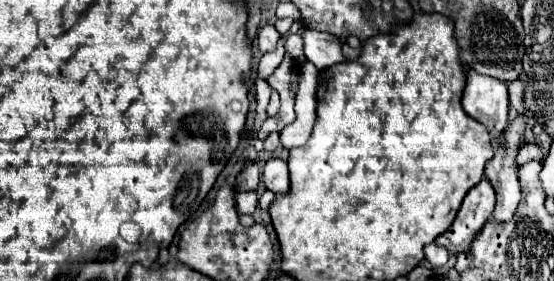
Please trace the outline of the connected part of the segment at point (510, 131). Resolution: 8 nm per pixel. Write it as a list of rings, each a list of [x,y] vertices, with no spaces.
[[[517,115],[509,123],[509,127],[503,131],[503,141],[501,141],[499,151],[485,165],[485,177],[489,177],[489,181],[497,193],[497,205],[495,205],[495,211],[491,217],[497,223],[509,221],[521,199],[515,157],[521,147],[525,127],[527,127],[527,117]]]

